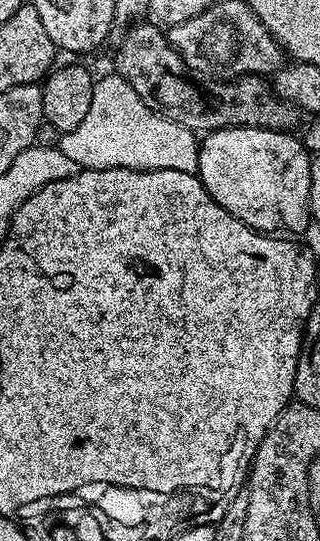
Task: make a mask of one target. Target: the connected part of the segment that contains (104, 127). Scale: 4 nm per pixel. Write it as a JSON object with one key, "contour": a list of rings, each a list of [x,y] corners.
{"contour":[[[110,72],[106,78],[98,77],[94,81],[87,116],[83,116],[79,128],[62,134],[59,148],[63,156],[75,160],[83,170],[113,170],[118,166],[124,170],[174,170],[196,174],[198,145],[199,138],[194,131],[147,108],[127,80]]]}

